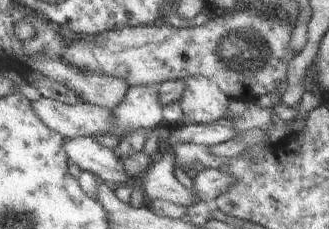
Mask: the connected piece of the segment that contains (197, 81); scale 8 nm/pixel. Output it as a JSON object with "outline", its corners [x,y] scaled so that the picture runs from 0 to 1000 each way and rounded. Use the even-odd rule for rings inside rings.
{"outline":[[[602,328],[562,341],[568,380],[544,463],[584,537],[635,546],[675,528],[696,485],[696,419],[641,341]]]}

